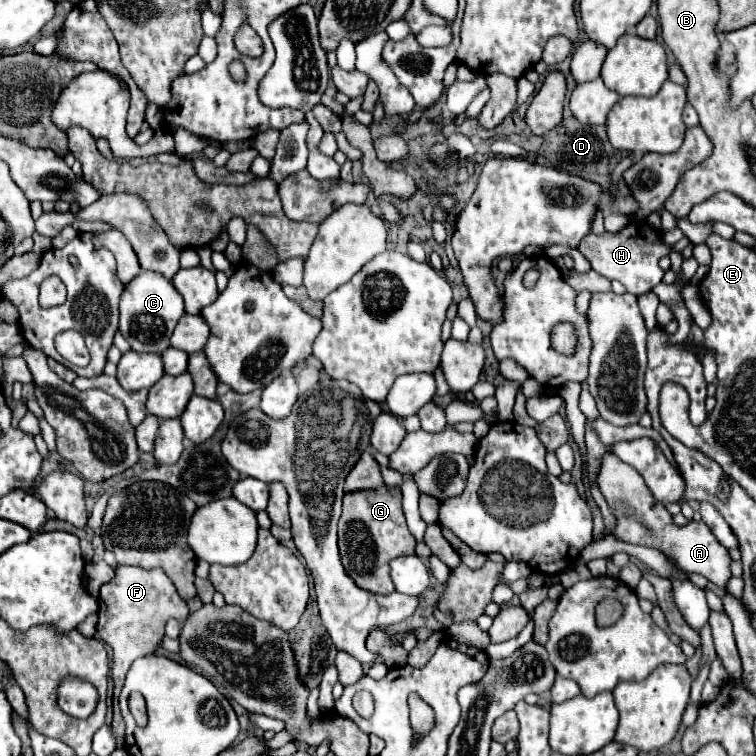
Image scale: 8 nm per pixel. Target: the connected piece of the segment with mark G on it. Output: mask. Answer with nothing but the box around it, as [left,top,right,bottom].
[338,486,414,594]

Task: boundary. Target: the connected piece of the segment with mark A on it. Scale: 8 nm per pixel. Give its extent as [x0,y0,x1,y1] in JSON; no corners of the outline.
[598,452,732,594]

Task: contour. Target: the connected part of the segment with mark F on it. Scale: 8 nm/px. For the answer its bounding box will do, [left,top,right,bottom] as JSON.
[98,566,188,698]

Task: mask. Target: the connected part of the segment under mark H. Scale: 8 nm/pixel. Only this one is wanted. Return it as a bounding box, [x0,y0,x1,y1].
[578,222,672,296]

